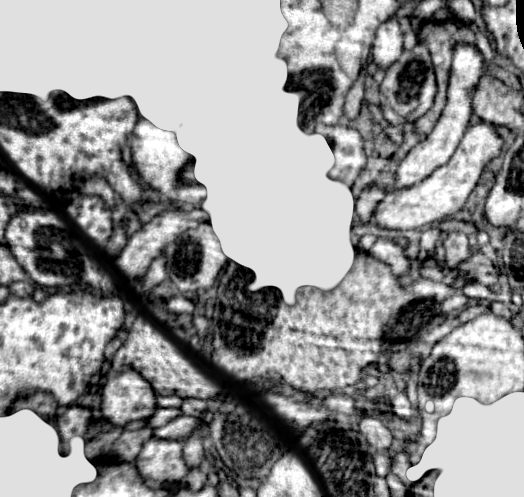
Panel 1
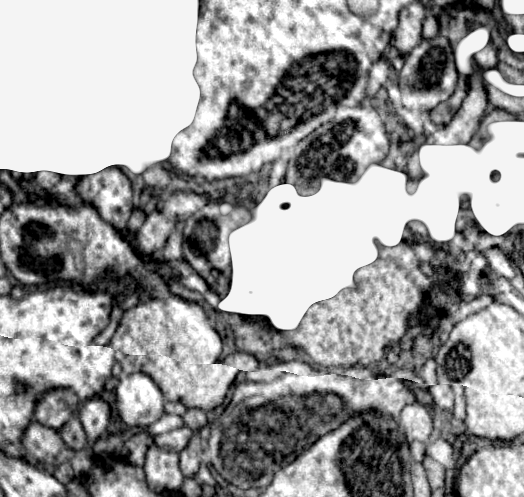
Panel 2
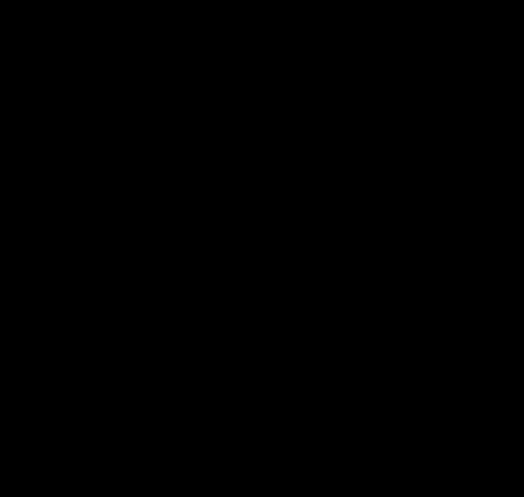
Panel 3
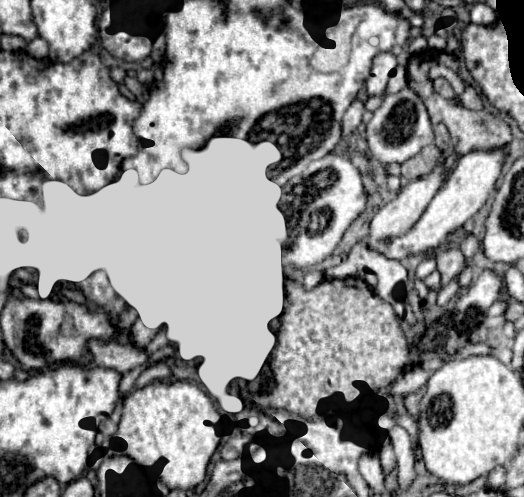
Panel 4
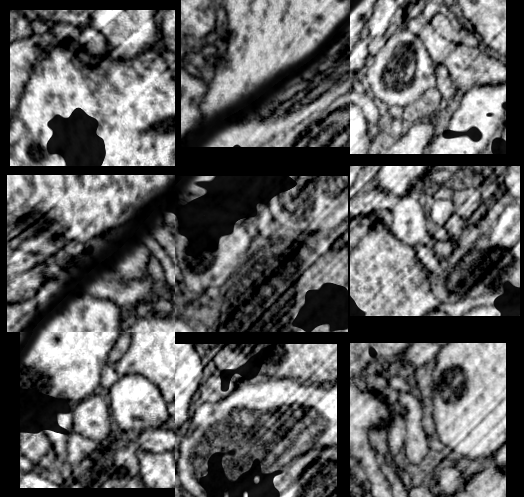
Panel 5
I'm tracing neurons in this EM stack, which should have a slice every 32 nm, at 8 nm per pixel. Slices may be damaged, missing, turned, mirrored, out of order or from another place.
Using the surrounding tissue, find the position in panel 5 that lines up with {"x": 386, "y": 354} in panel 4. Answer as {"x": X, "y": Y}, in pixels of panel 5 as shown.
{"x": 407, "y": 296}

